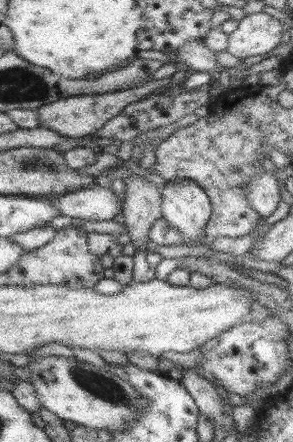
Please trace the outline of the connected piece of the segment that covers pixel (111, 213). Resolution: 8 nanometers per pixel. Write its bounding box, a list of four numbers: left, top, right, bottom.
[51,184,120,220]

